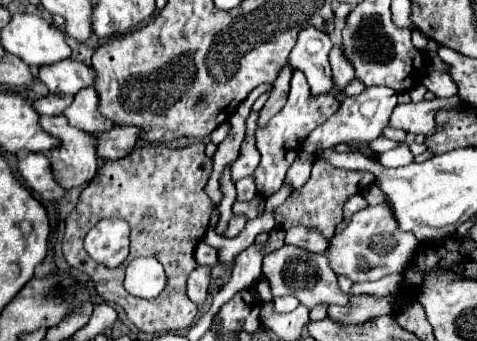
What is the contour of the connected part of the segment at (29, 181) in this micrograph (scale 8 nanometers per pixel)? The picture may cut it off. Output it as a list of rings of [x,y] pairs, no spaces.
[[[29,152],[25,158],[17,164],[19,176],[25,180],[25,184],[37,192],[45,200],[61,200],[65,196],[65,190],[55,184],[49,168],[49,158],[39,152]]]

